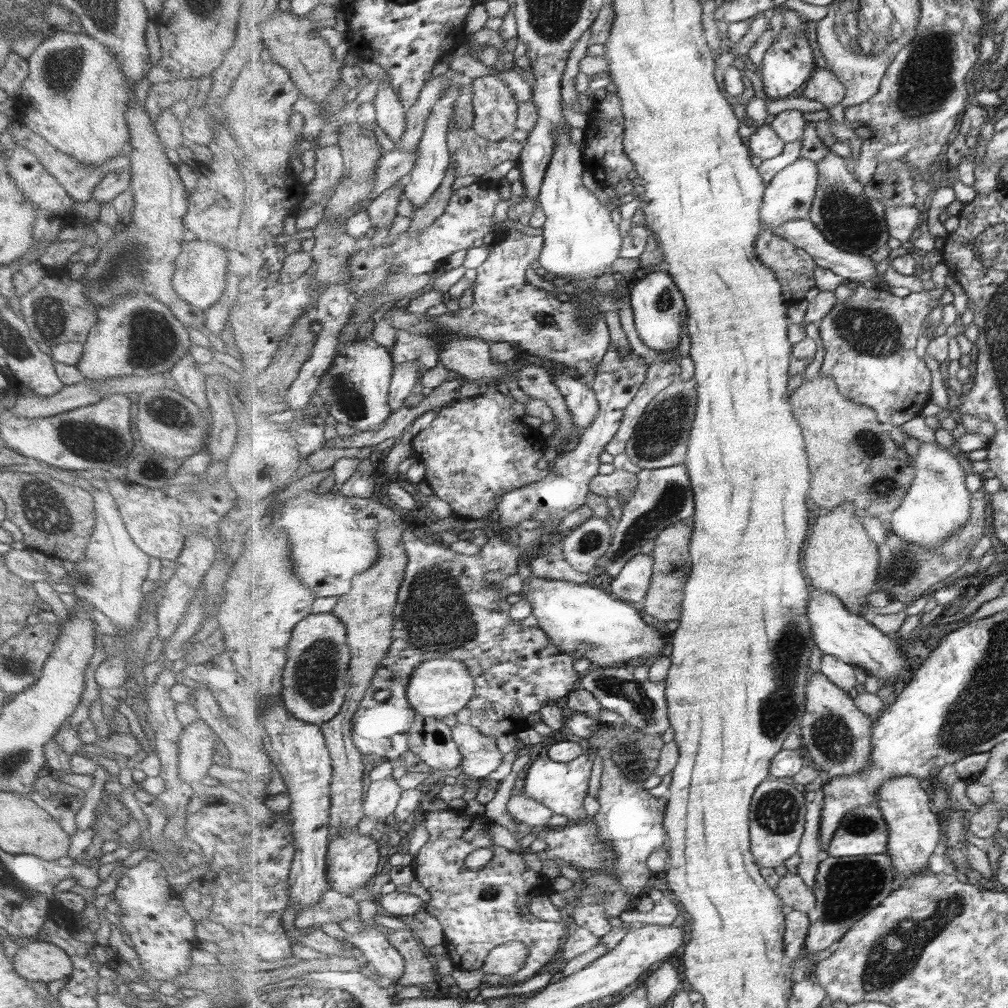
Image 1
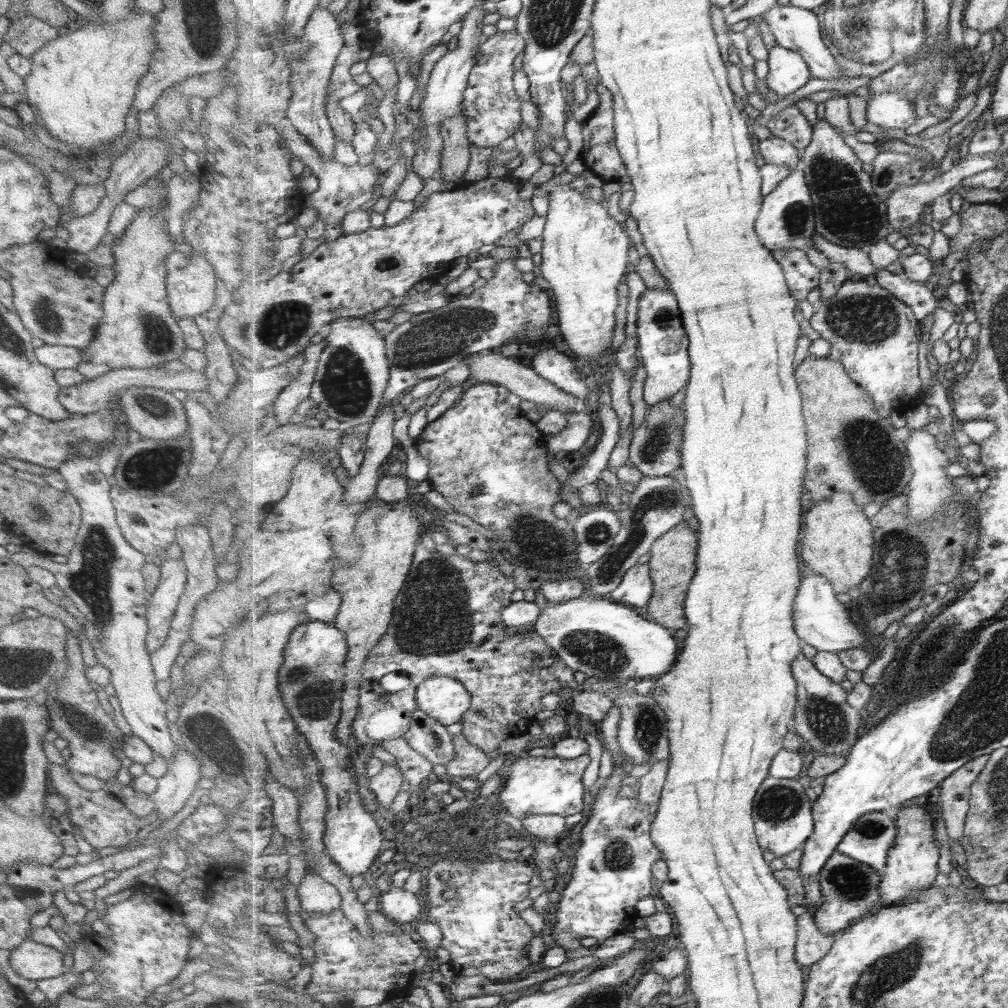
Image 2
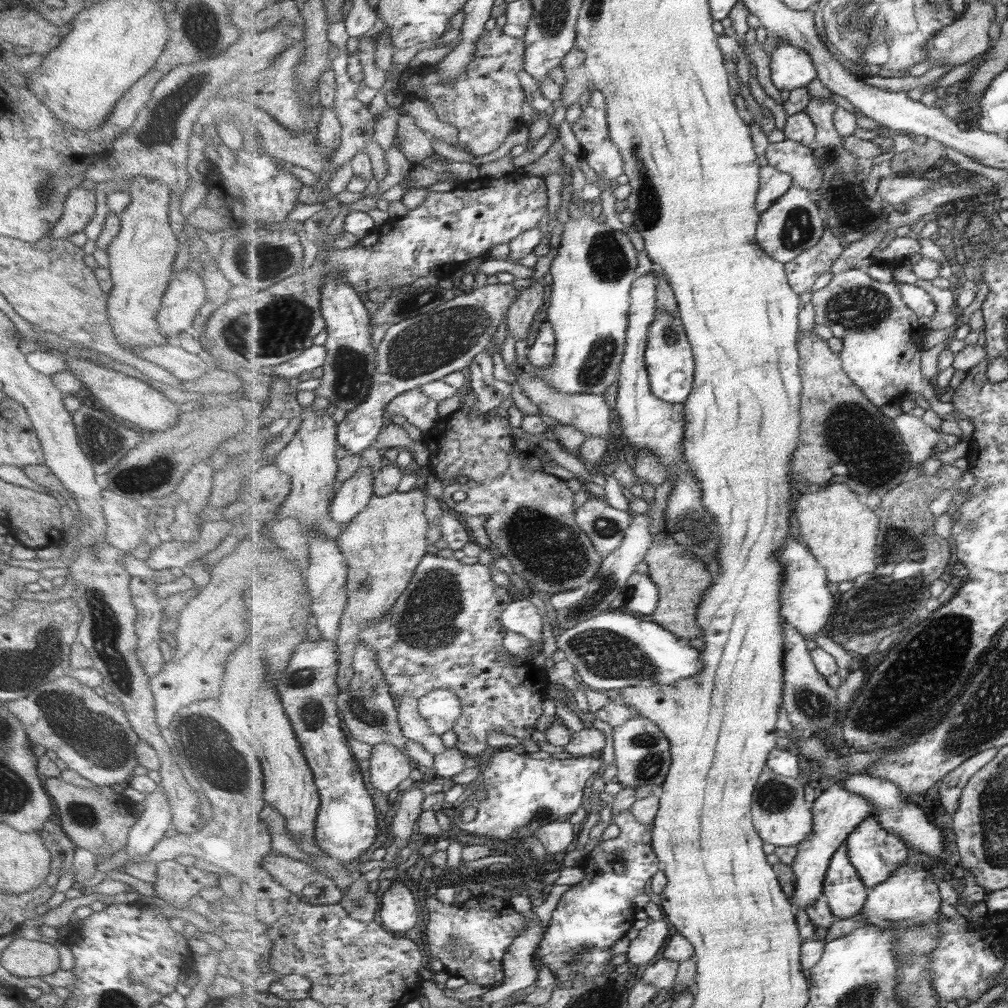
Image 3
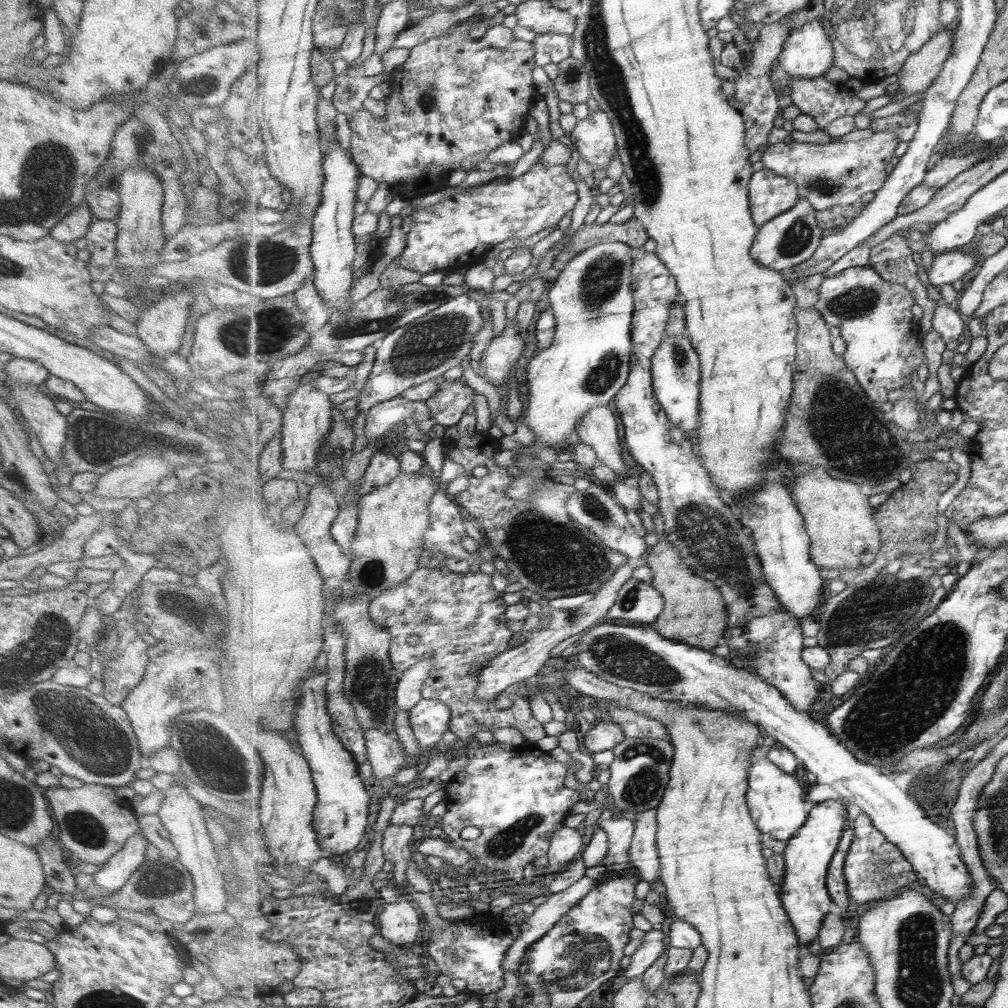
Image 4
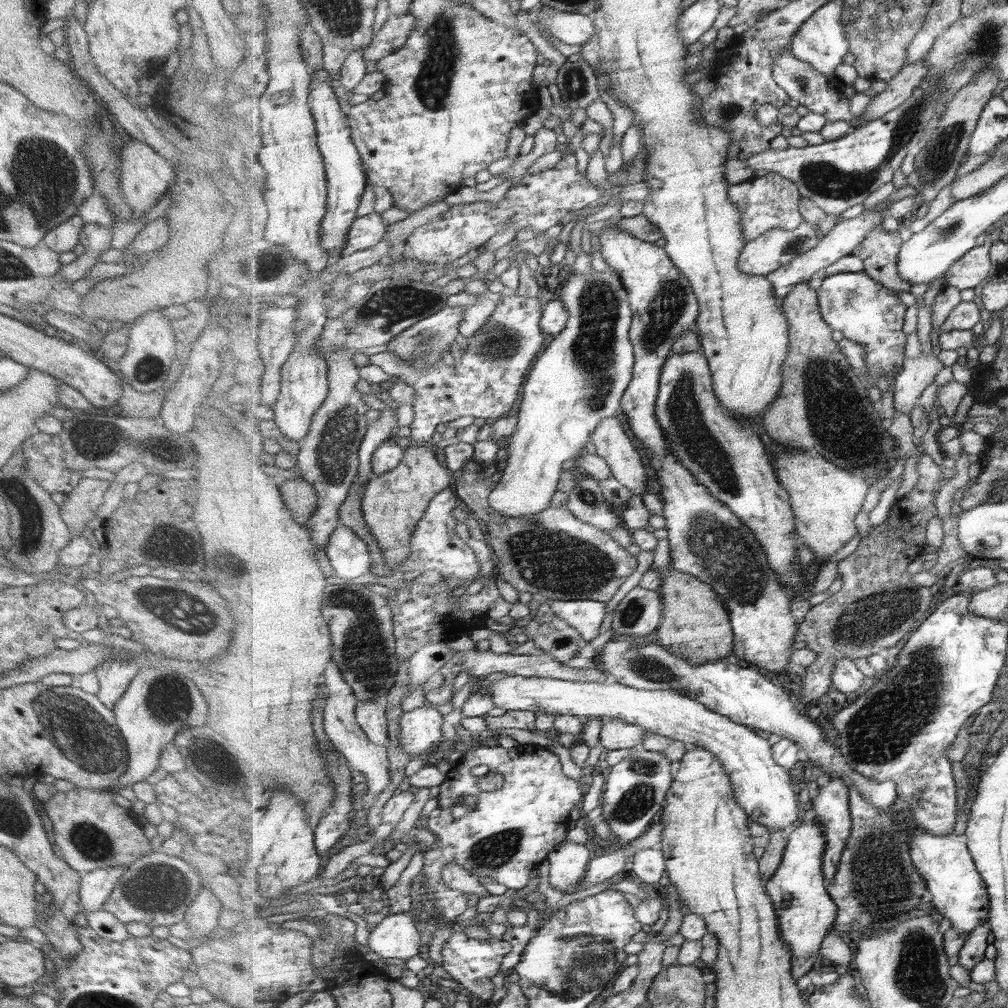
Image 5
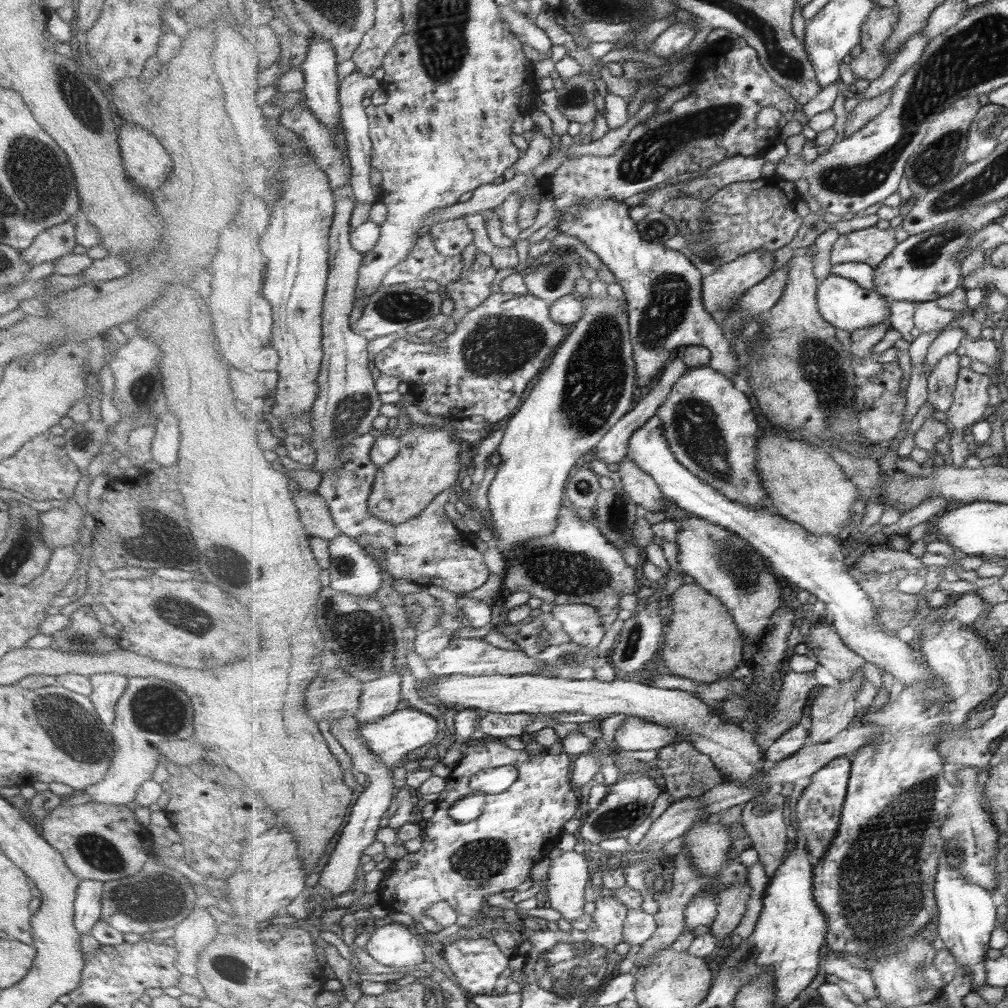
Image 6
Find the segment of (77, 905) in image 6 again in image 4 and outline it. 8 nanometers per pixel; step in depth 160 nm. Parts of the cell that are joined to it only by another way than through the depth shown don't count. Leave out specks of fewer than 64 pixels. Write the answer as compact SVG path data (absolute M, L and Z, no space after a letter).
M140 830L128 839L121 850L115 852L101 869L91 874L95 886L99 886L101 890L111 891L121 888L131 874L147 859L145 847L148 842Z

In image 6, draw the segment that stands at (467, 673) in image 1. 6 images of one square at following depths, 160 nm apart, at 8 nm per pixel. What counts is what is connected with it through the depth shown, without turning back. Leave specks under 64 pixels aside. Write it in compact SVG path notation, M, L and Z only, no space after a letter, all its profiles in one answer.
M403 705L395 713L373 723L361 723L359 727L359 738L363 740L363 744L375 752L385 764L389 767L403 766L407 761L407 754L429 744L431 740L435 740L439 734L439 724L436 718L425 714L419 710L415 710L409 706Z

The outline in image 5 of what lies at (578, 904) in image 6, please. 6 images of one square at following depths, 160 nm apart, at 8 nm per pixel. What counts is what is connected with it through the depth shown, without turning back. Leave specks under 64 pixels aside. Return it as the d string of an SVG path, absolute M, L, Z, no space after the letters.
M565 840L553 850L546 859L550 863L549 882L551 887L560 892L567 893L574 890L584 878L591 859L591 850L587 843L577 844Z

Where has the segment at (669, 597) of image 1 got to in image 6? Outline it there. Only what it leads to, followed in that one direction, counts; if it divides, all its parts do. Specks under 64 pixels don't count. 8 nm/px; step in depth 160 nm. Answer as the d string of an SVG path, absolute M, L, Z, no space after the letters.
M699 583L682 584L670 600L672 612L666 624L661 663L673 674L685 675L697 682L715 682L743 662L745 638L728 606Z

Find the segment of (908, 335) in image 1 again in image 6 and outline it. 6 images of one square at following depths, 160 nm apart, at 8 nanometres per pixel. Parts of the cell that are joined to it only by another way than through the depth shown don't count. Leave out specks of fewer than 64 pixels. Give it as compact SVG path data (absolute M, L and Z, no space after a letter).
M829 274L817 290L818 307L827 322L849 333L883 324L890 318L890 302L875 289L867 290L849 278Z

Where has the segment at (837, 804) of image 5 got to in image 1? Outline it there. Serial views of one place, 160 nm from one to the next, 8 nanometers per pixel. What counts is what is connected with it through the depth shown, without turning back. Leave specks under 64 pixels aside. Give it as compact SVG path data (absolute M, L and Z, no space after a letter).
M873 854L860 857L833 857L821 861L817 882L813 886L817 904L808 912L811 924L805 941L804 954L807 960L796 963L802 966L804 962L815 963L822 950L834 949L835 944L871 910L881 906L881 903L894 891L893 880L896 870L889 854Z

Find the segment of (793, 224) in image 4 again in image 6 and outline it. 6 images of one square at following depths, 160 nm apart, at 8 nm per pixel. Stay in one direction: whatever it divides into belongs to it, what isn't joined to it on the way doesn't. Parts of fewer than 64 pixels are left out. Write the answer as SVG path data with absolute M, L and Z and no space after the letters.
M749 252L743 258L737 258L735 262L727 262L720 266L715 273L704 277L702 282L703 306L709 314L715 315L719 310L727 308L735 300L740 300L747 290L764 282L775 271L775 256L772 252Z

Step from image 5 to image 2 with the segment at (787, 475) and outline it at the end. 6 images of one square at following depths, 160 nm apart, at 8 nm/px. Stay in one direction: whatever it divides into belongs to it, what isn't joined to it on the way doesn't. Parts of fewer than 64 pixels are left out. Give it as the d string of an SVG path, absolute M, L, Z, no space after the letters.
M837 492L831 498L815 502L803 515L801 560L821 576L828 578L838 593L858 588L871 573L876 553L876 538L871 518L865 516L863 505L849 492Z

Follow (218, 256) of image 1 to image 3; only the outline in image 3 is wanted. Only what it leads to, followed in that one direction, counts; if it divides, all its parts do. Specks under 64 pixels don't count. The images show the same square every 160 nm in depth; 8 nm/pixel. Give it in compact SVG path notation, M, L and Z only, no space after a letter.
M189 268L174 272L163 293L159 311L155 313L158 331L166 340L175 333L189 331L204 301L205 288L200 276Z

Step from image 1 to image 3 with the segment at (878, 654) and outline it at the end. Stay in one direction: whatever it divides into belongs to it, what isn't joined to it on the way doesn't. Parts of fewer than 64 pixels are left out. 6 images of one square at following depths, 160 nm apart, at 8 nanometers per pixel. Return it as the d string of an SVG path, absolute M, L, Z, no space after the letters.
M789 538L789 544L780 550L784 564L781 614L805 638L812 634L826 634L827 624L835 612L835 593L829 590L828 570L817 560L812 550L797 538Z

